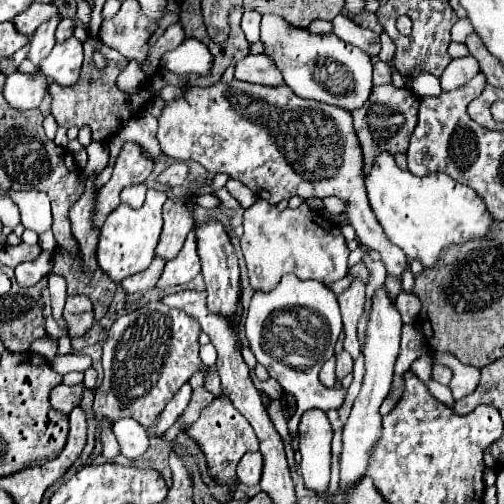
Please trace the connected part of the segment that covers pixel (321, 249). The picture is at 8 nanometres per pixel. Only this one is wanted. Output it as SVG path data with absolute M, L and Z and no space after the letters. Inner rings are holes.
M257 199L253 207L245 209L243 227L245 233L241 237L241 251L247 263L249 283L255 291L273 289L287 273L295 273L299 279L315 279L323 285L339 281L347 275L349 249L339 227L321 227L315 219L315 213L309 211L305 203L297 209L279 211L267 201Z

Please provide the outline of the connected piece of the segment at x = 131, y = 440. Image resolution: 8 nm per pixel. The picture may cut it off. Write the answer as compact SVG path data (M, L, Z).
M119 419L113 423L113 433L119 441L121 453L127 459L137 459L139 455L143 455L149 447L149 437L145 433L145 429L133 421L133 419Z

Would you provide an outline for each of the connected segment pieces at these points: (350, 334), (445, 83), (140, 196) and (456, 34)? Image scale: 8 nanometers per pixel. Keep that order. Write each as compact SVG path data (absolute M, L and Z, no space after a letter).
M353 279L349 289L345 289L345 293L341 293L339 297L339 305L341 305L341 315L343 315L343 329L345 329L345 351L351 353L353 359L359 357L359 343L357 343L357 321L363 313L363 305L365 305L365 283Z
M461 57L461 59L453 59L447 69L443 71L441 75L441 89L443 91L451 91L451 89L457 89L461 85L465 85L473 75L479 73L479 67L477 67L477 61L473 61L473 57Z
M141 183L141 185L135 185L135 187L125 187L123 191L121 191L121 201L123 203L129 203L131 207L141 207L143 205L143 201L145 201L145 191L147 191L147 187Z
M459 19L459 21L453 25L453 29L451 29L451 37L453 37L455 43L465 43L465 39L467 39L467 35L469 35L471 31L473 31L471 23L469 23L467 19Z

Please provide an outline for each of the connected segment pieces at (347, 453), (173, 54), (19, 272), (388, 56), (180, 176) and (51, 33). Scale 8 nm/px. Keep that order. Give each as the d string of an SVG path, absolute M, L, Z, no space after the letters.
M379 289L373 299L373 309L367 325L367 341L365 341L365 379L361 393L357 395L353 409L343 425L343 453L341 453L341 479L339 489L349 489L349 485L355 485L365 477L369 467L369 457L381 437L381 415L379 407L383 399L391 391L393 381L393 365L399 353L399 337L401 337L401 315L389 301L385 289Z
M185 39L179 47L171 49L161 57L161 67L173 73L197 73L207 75L213 65L213 55L209 53L207 45L197 39Z
M43 251L35 261L21 263L15 267L15 279L21 287L33 287L37 285L49 271L53 269L53 255L49 251Z
M381 33L381 53L379 53L379 59L391 65L393 55L395 55L395 43L389 39L387 33Z
M173 163L171 167L167 167L163 173L161 173L161 177L159 177L159 183L163 183L163 185L169 185L169 187L175 187L175 185L183 185L183 181L187 179L187 175L189 175L189 167L187 167L187 163Z
M57 13L49 21L41 23L37 27L37 31L33 33L33 37L31 37L31 51L29 51L27 59L33 61L35 65L39 65L49 55L49 51L53 49L53 45L55 45L55 29L57 29L61 19L63 19L63 15Z

